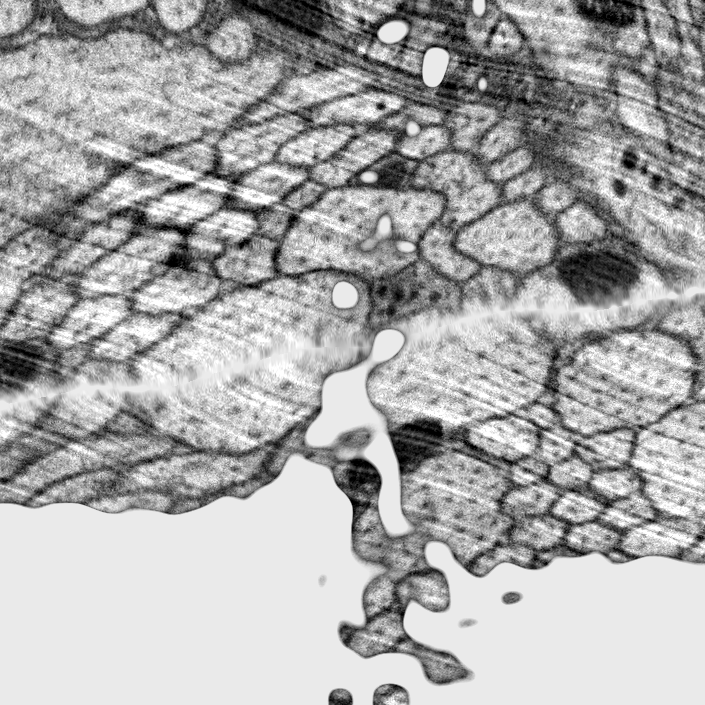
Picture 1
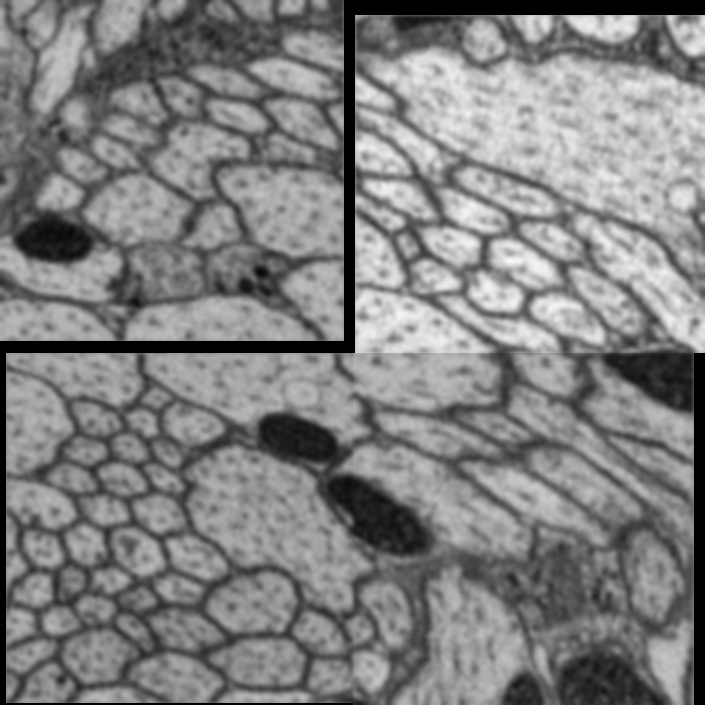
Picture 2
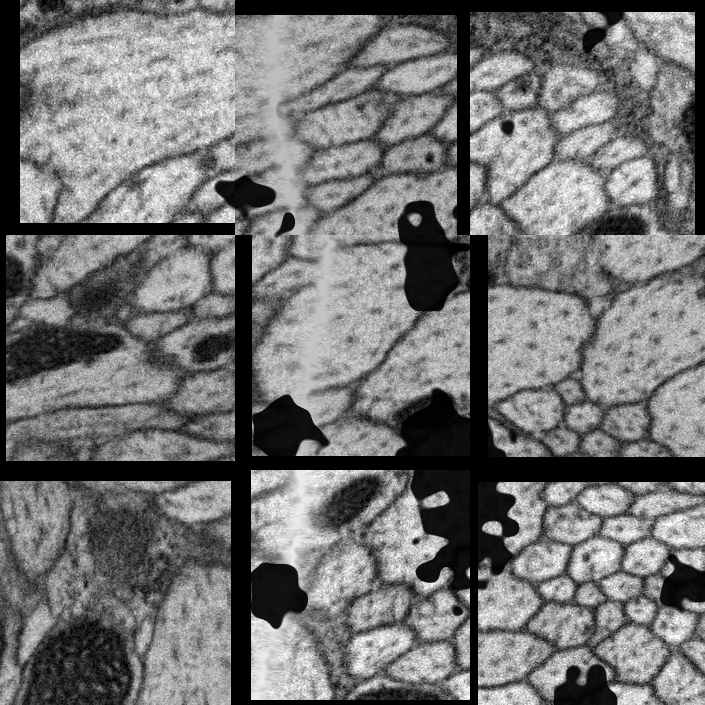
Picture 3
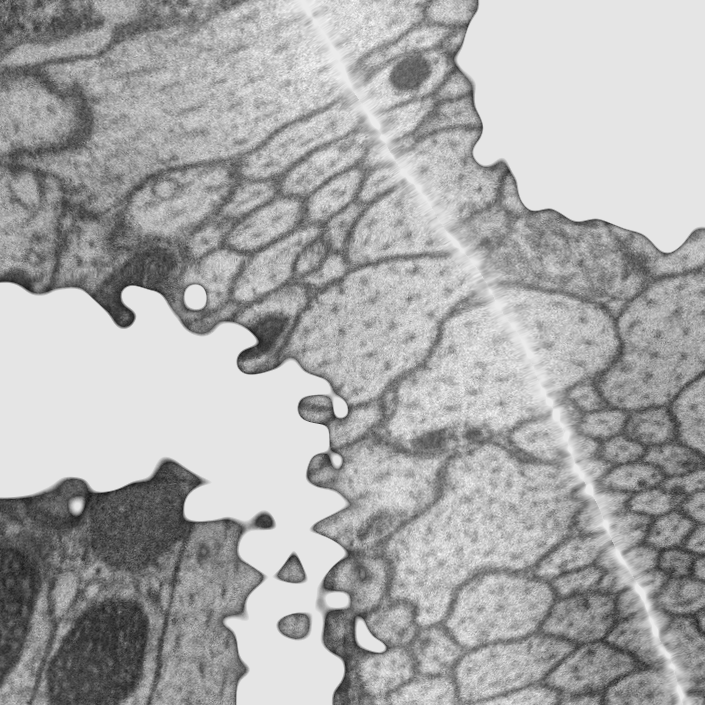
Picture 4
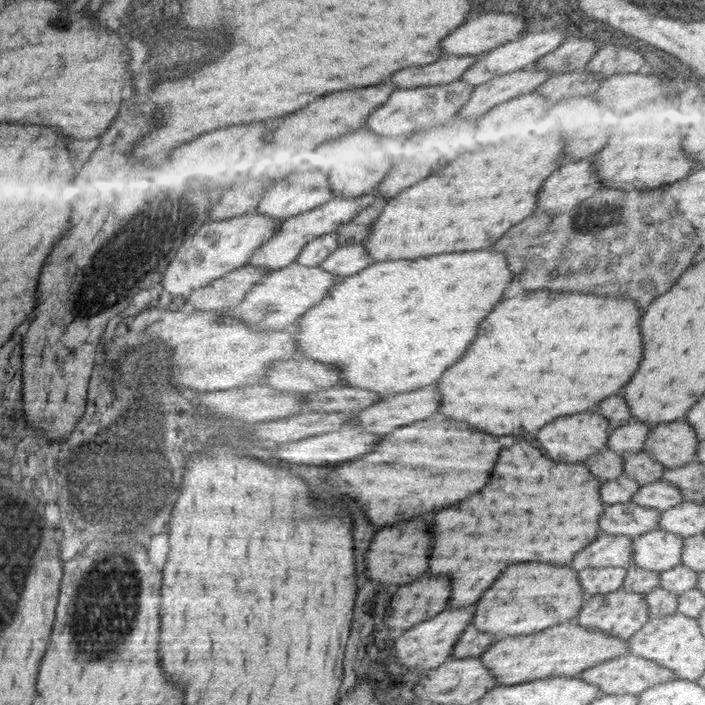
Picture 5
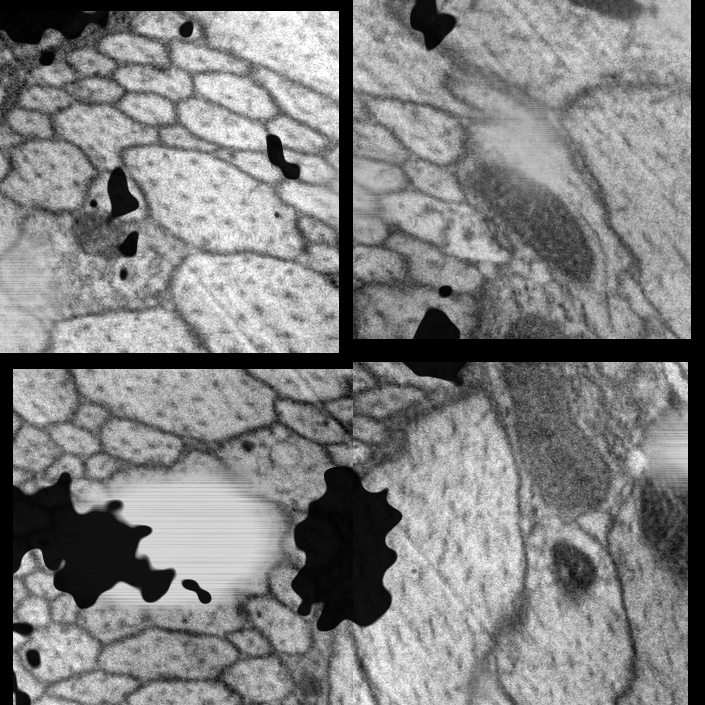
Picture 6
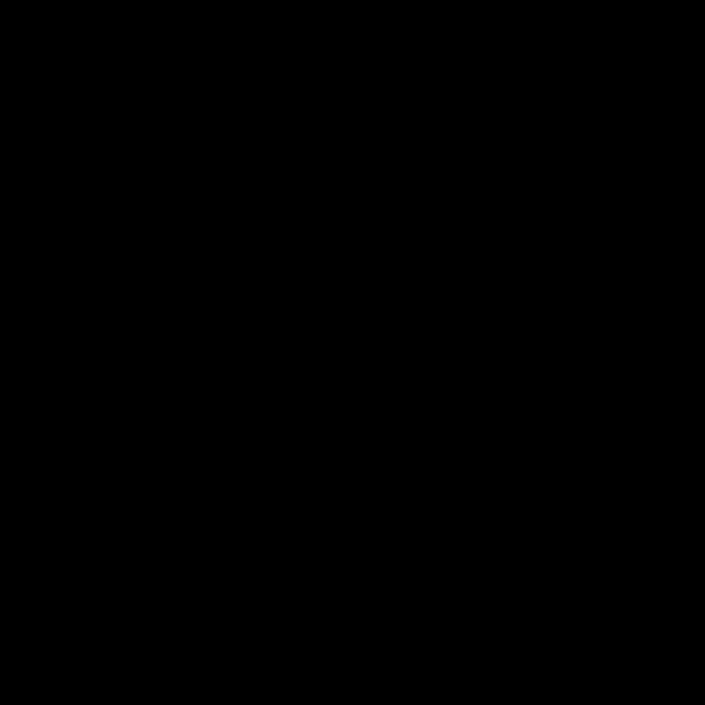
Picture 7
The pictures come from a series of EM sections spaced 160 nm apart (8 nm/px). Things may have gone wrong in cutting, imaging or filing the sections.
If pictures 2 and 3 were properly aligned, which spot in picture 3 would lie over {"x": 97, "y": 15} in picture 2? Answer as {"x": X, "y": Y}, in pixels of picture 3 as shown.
{"x": 586, "y": 17}

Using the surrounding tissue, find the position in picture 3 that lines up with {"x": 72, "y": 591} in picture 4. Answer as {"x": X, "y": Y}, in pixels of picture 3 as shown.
{"x": 57, "y": 582}

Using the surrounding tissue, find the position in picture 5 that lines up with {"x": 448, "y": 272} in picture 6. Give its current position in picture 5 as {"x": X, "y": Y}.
{"x": 244, "y": 287}

